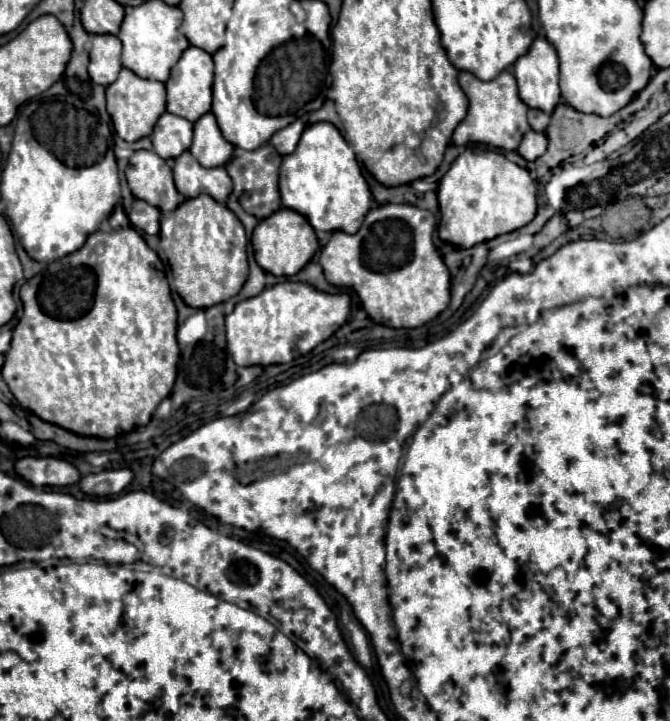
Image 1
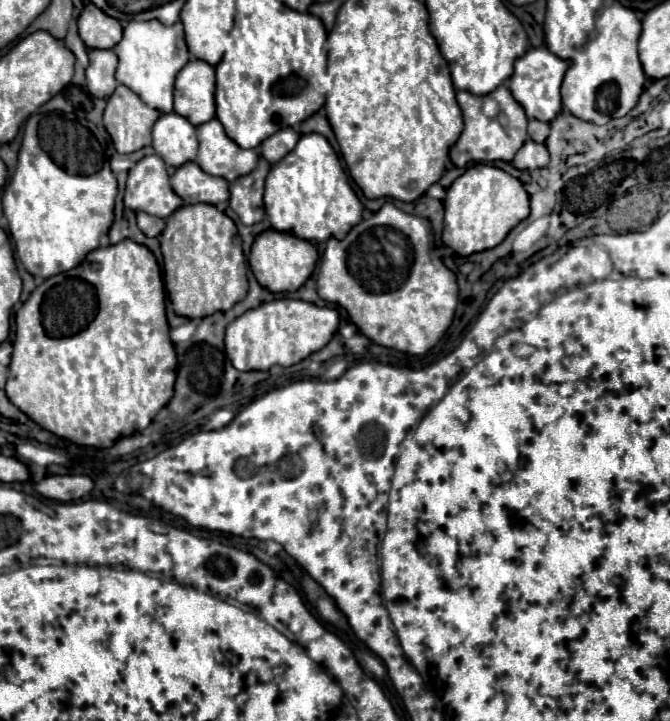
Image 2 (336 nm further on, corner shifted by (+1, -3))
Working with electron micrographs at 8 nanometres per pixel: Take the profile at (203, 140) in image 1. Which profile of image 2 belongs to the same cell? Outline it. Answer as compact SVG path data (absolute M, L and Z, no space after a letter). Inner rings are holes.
M218 119L202 123L196 127L200 149L196 163L208 173L224 177L226 181L234 181L236 177L248 175L252 167L256 167L256 151L244 151L236 147L232 139L224 133L224 127Z

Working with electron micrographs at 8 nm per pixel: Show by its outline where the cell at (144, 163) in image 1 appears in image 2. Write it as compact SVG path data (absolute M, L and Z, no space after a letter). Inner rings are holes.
M158 155L142 157L130 171L126 181L124 205L132 211L144 211L156 217L168 217L178 207L182 199L172 191L166 165Z

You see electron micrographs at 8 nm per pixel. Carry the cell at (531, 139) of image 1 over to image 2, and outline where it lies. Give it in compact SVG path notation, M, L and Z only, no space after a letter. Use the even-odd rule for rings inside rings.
M528 139L520 151L516 153L512 165L516 169L538 169L538 167L544 167L548 163L548 149L546 145L540 145L540 143L534 143L532 139Z

